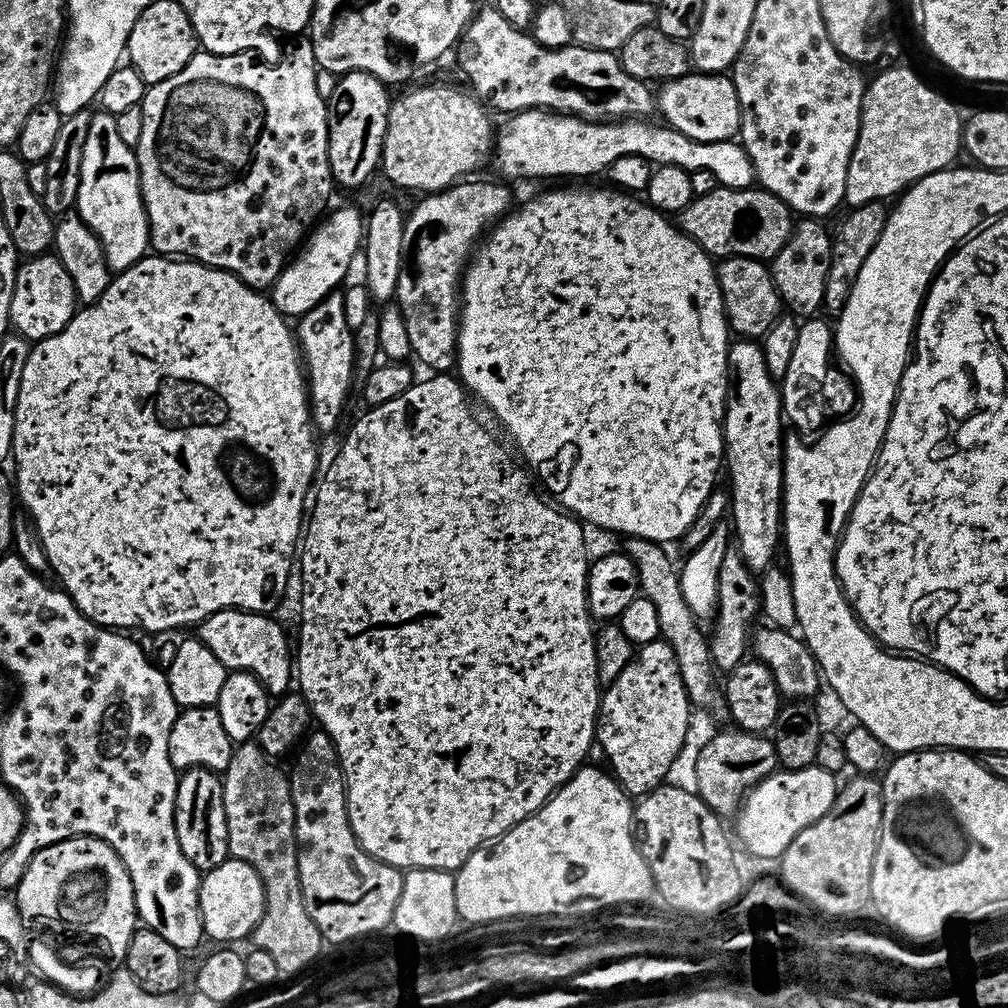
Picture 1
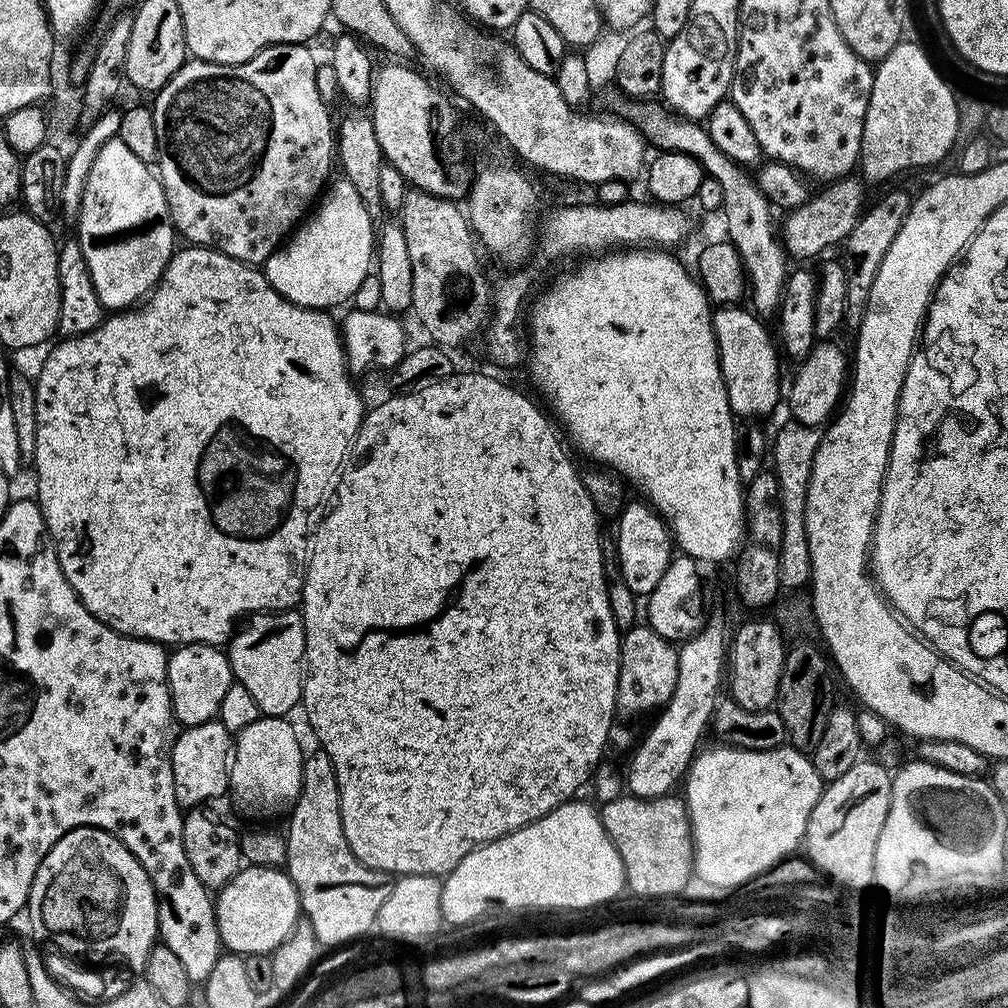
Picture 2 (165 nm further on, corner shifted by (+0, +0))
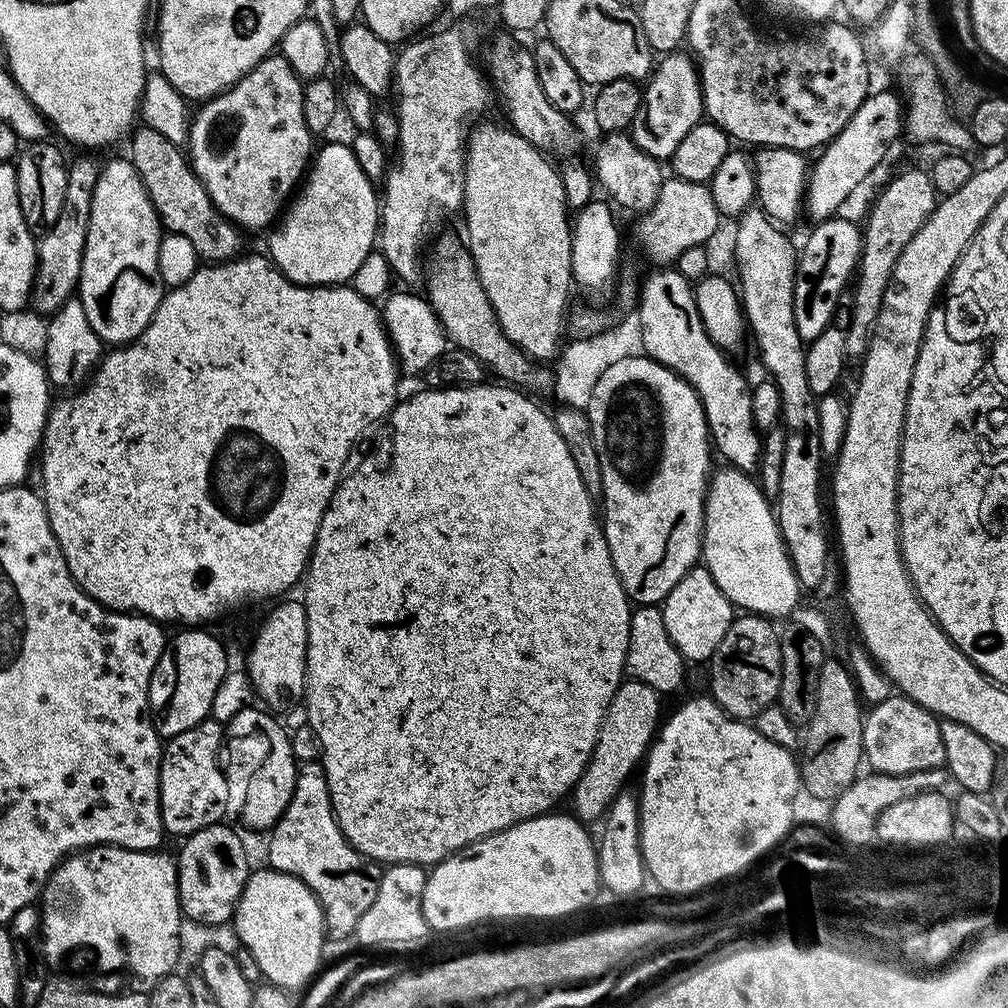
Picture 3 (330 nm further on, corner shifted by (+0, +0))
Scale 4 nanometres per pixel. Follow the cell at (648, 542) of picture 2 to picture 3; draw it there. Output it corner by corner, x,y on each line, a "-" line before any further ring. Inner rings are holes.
646,354
640,357
626,357
606,367
602,376
594,383
594,388
586,401
588,420
592,423
592,441
598,450
598,462
602,462
602,527
606,546
610,550
610,558
614,562
614,570
618,570
618,578
626,590
629,601
633,605
654,604
663,605
664,599
682,582
682,578
692,568
697,567
702,556
702,541
704,538
704,498
708,495
708,481
714,457
714,445
710,439
708,419
704,417
704,407
698,394
676,372
671,372
657,360
651,360

